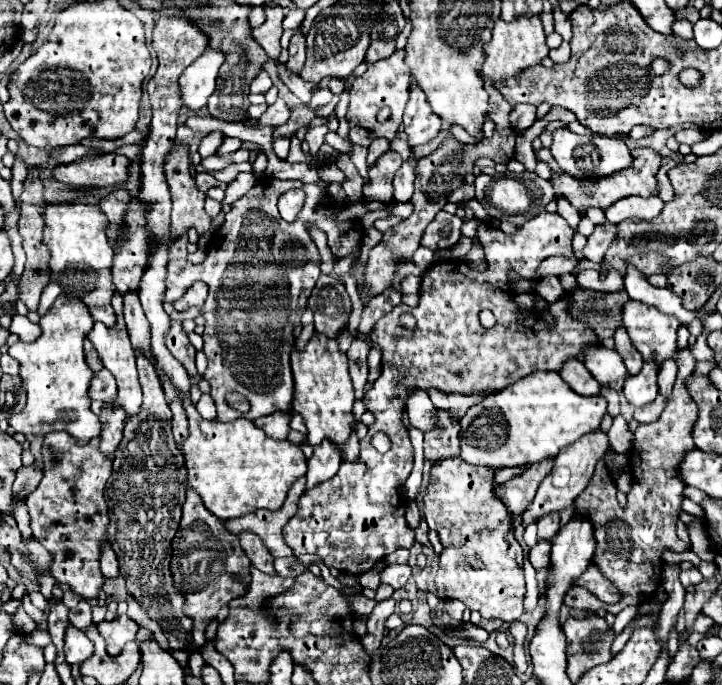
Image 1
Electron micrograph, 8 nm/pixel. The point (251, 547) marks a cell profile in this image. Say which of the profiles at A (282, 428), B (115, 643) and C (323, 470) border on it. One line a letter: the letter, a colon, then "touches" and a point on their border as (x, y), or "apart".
A: apart
B: apart
C: apart

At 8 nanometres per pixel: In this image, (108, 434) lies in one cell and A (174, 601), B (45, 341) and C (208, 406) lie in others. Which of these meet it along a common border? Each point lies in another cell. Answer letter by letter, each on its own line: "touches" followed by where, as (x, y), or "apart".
A: touches (121, 439)
B: touches (100, 426)
C: apart

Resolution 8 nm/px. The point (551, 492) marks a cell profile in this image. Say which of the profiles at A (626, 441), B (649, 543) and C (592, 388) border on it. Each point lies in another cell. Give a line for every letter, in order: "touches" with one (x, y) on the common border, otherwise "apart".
A: touches (608, 439)
B: touches (593, 471)
C: apart

